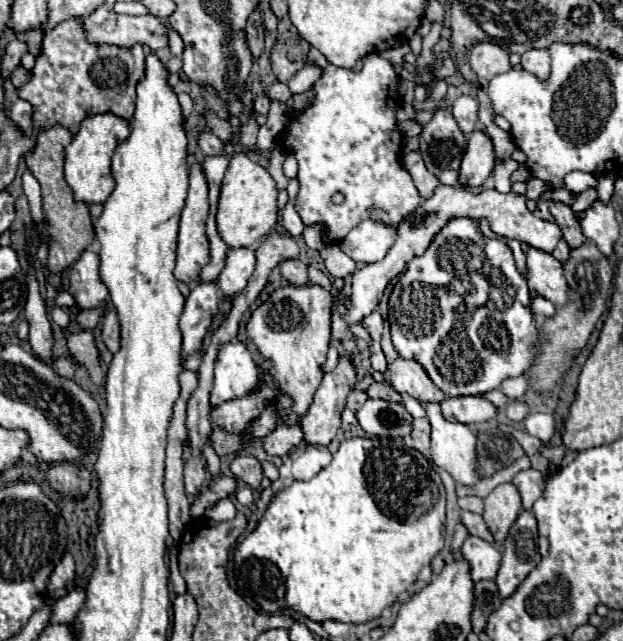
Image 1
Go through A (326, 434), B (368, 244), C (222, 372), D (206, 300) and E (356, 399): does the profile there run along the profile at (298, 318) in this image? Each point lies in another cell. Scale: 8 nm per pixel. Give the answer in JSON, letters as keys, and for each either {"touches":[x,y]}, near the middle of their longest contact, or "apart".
{"A":{"touches":[312,399]},"B":"apart","C":{"touches":[257,367]},"D":"apart","E":"apart"}

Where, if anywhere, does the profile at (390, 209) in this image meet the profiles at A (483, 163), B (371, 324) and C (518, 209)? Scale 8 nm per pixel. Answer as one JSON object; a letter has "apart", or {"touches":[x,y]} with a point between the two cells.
{"A":"apart","B":"apart","C":{"touches":[410,212]}}

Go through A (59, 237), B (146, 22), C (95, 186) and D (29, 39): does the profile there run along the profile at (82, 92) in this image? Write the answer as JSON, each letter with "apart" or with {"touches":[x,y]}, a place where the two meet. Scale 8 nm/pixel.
{"A":{"touches":[55,125]},"B":{"touches":[106,44]},"C":{"touches":[100,114]},"D":{"touches":[41,43]}}

